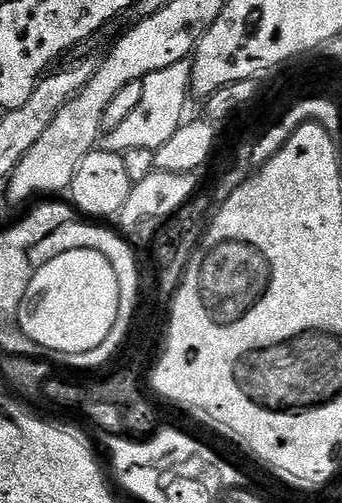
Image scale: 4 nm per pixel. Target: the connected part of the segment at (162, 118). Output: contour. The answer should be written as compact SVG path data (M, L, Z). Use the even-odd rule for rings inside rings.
M181 60L176 62L176 66L168 66L164 70L156 70L145 76L141 80L142 94L139 105L116 130L101 137L101 151L124 153L128 150L152 150L154 152L160 146L164 146L164 142L168 142L176 134L176 130L187 115L186 103L192 100L190 83L193 69L190 60Z

